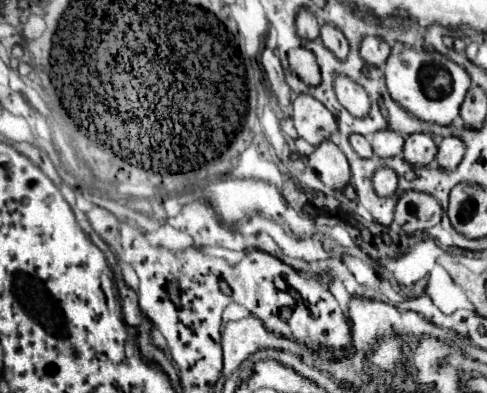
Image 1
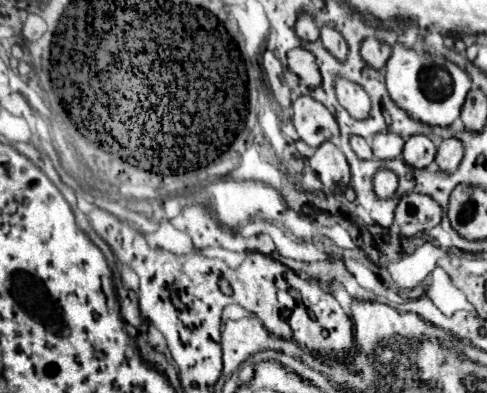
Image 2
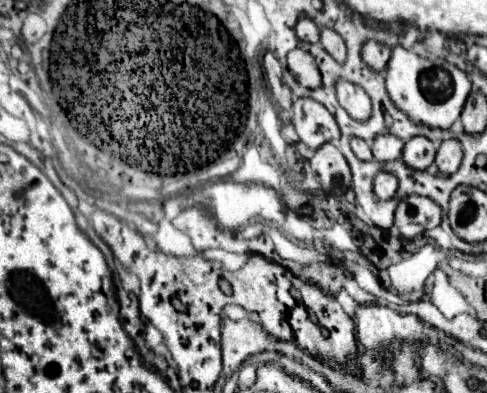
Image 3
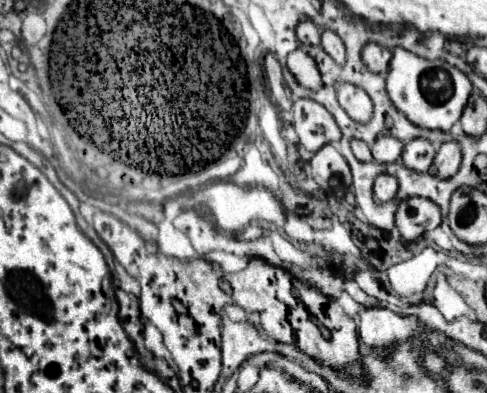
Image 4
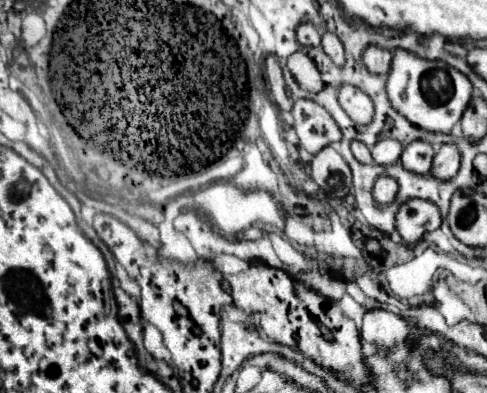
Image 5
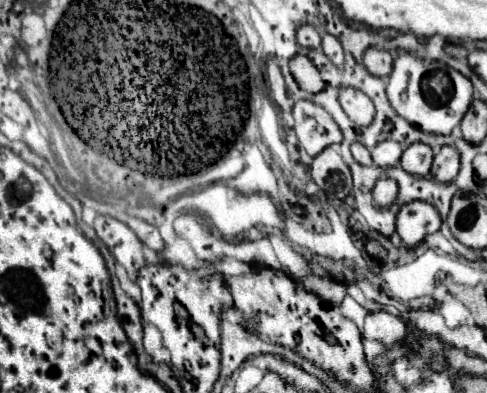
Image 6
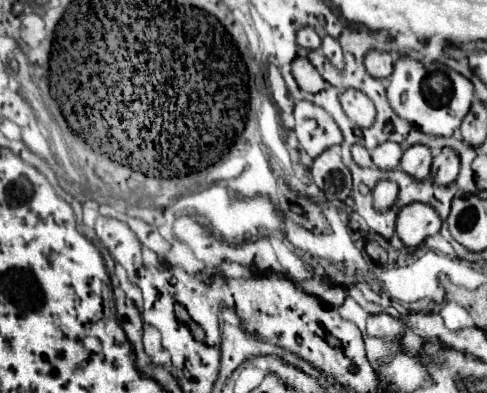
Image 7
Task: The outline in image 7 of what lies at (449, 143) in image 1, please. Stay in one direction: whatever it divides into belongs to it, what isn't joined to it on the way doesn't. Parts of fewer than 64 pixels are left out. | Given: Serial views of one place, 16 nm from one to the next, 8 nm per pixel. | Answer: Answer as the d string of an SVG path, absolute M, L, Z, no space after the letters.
M444 148L444 152L440 152L432 160L432 170L428 178L438 186L450 186L458 176L458 166L460 166L460 160L456 152L452 152L450 148Z

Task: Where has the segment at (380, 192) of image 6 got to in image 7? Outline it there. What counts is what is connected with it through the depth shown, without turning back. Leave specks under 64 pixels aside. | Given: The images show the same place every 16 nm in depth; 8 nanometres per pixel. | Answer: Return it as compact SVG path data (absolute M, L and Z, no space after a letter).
M382 180L372 190L372 196L374 196L374 208L378 212L388 212L398 200L398 188L396 188L396 184L392 184L388 180Z

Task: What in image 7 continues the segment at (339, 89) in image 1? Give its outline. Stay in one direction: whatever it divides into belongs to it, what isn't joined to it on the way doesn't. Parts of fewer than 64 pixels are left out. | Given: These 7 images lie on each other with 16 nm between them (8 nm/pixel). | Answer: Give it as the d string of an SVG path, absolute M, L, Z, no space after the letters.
M348 90L340 96L342 108L346 112L346 116L360 128L370 128L374 124L376 118L376 108L372 104L372 100L368 100L368 96L364 96L362 92L356 90Z

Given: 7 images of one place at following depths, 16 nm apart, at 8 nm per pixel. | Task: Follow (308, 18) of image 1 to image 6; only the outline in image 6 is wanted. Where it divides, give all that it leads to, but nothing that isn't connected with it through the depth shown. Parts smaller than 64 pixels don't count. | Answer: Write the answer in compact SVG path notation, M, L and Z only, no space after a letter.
M302 26L300 30L298 30L298 44L300 46L304 46L304 48L318 48L320 46L320 34L316 32L316 28L314 26Z

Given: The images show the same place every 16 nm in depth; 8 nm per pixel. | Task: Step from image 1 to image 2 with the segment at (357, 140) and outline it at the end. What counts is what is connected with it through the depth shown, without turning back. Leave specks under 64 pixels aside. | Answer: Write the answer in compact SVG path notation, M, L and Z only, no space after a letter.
M352 136L352 138L350 138L350 146L352 146L352 150L356 152L358 158L362 158L362 160L372 160L370 144L368 144L364 138L360 138L360 136Z

